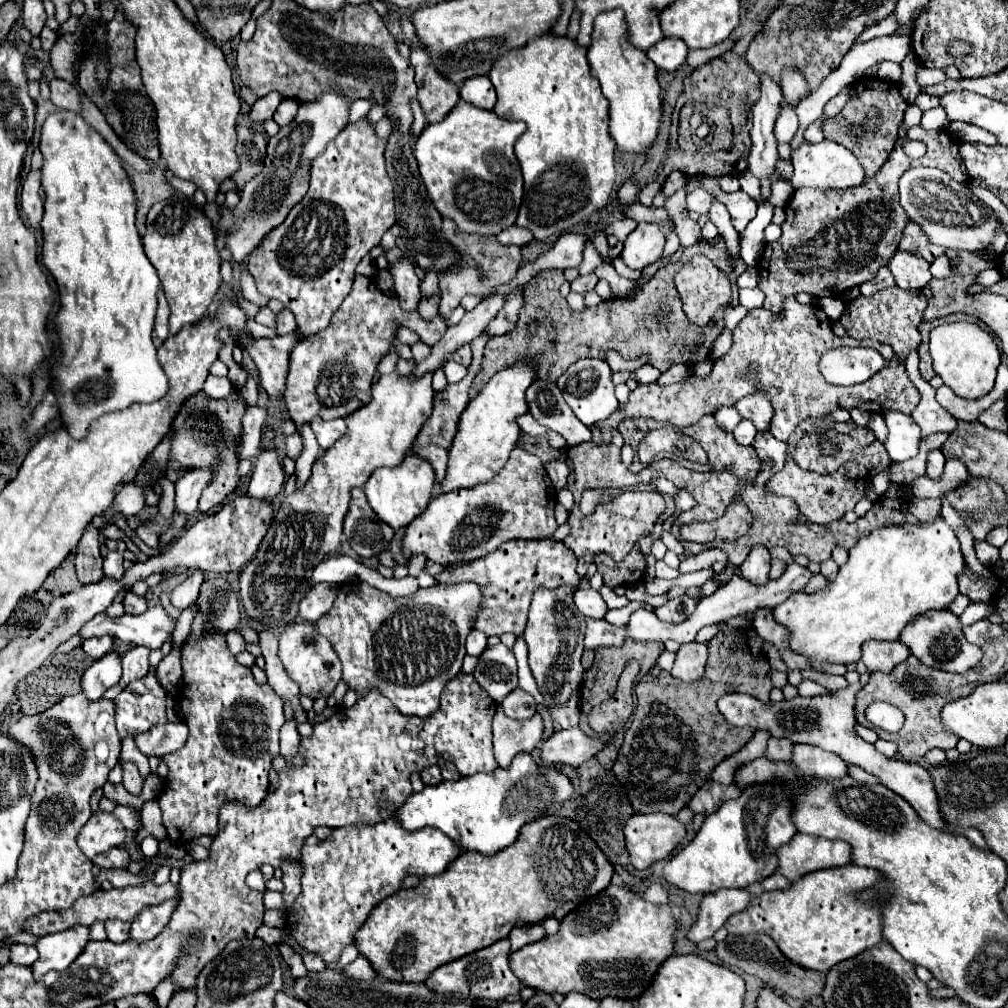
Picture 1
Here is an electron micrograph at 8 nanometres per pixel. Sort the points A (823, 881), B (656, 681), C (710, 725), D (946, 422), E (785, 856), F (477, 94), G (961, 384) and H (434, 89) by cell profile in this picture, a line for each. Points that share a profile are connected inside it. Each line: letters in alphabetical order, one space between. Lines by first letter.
A
B C
D
E
F
G
H

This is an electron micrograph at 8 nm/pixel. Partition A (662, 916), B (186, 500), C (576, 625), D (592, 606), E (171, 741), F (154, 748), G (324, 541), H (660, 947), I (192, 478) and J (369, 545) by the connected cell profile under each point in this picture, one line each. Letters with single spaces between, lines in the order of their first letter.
A H
B I
C
D
E F
G
J

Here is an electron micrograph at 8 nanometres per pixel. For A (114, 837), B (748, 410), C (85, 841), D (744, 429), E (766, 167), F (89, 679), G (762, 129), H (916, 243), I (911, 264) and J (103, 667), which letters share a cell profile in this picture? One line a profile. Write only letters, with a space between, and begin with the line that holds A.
A C
B
D
E G
F J
H
I

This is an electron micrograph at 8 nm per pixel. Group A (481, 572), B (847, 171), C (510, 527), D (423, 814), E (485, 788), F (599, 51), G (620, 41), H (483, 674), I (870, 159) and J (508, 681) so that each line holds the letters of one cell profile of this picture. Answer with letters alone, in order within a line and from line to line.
A
B
C
D E
F G
H J
I

